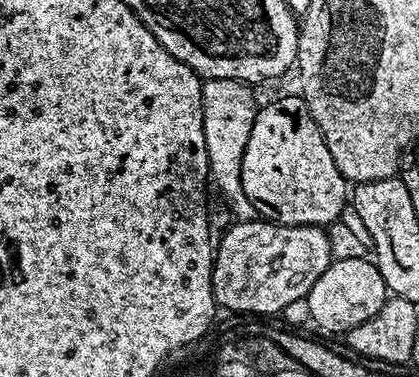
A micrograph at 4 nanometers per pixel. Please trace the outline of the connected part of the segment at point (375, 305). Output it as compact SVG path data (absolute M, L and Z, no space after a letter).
M365 256L331 261L330 266L320 276L320 280L312 284L310 293L304 299L304 306L310 309L311 320L320 329L342 336L352 328L376 317L387 297L384 276L380 276L377 265Z

